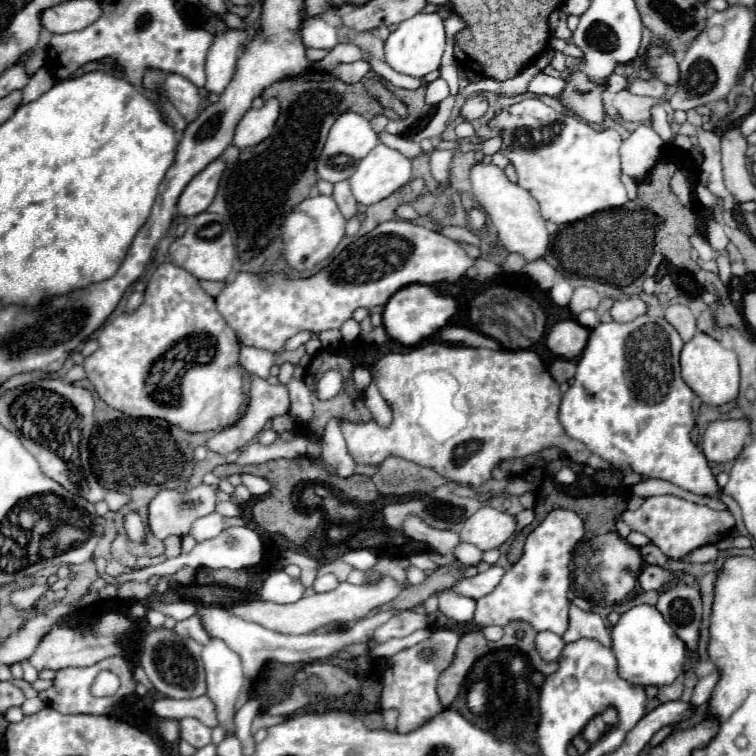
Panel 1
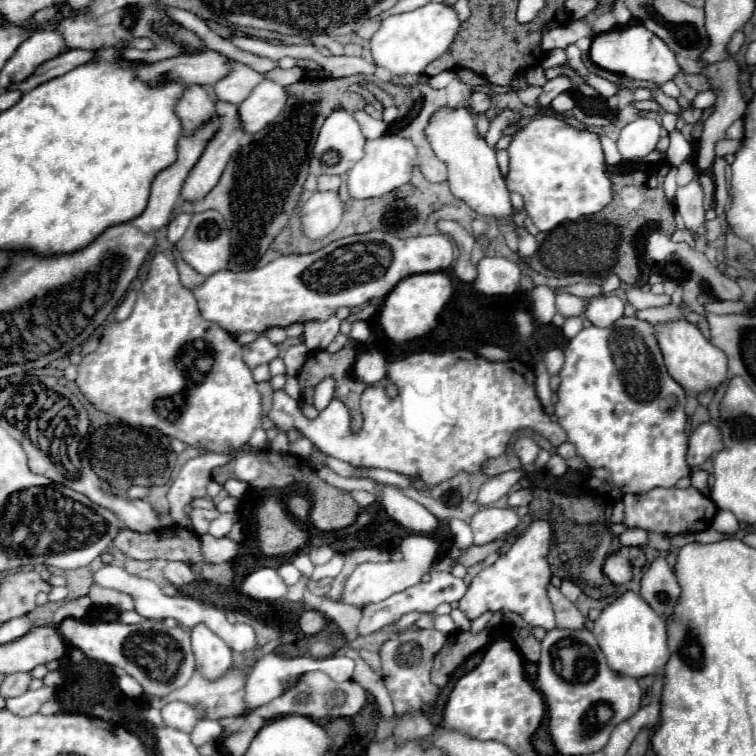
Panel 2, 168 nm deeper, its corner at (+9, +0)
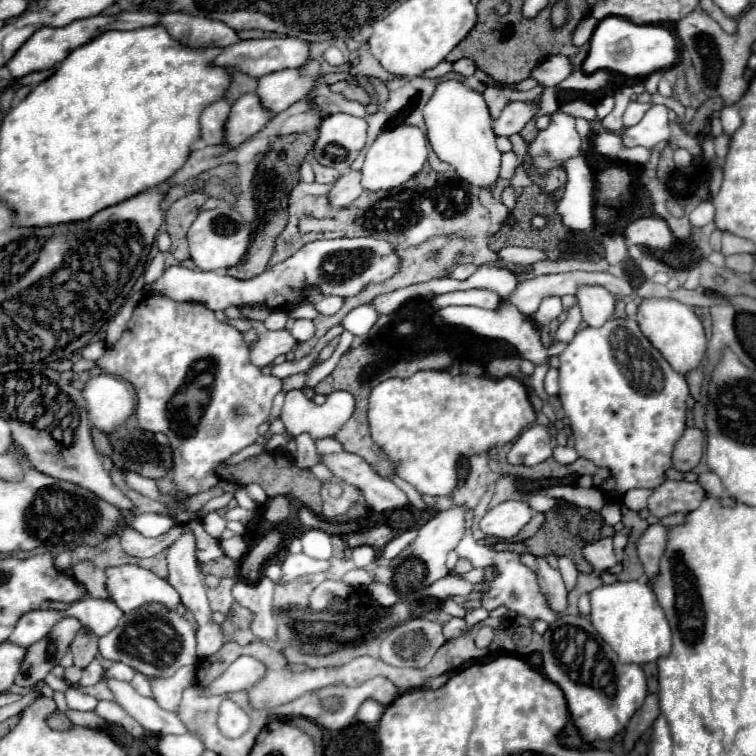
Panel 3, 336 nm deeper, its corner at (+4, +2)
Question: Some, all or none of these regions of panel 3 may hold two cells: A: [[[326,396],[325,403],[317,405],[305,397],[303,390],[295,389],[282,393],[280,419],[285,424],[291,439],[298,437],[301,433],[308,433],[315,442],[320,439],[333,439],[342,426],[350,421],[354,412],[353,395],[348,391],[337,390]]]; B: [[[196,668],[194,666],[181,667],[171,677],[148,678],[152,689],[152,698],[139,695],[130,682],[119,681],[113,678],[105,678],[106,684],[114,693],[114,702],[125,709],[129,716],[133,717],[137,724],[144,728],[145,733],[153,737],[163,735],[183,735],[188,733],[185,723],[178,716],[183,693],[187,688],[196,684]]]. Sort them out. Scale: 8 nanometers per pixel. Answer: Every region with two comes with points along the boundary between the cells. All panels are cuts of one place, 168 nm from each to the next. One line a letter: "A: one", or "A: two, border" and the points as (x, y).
A: one
B: two, border (152, 697), (162, 708), (177, 714)

